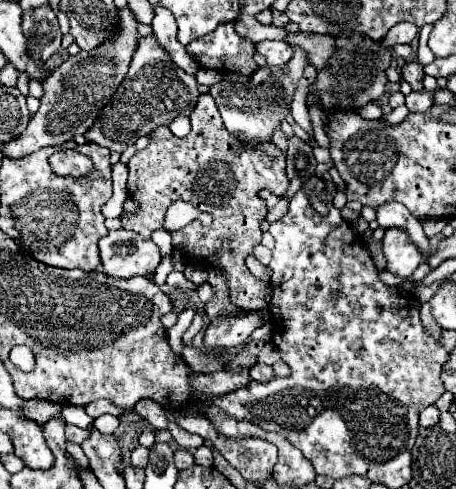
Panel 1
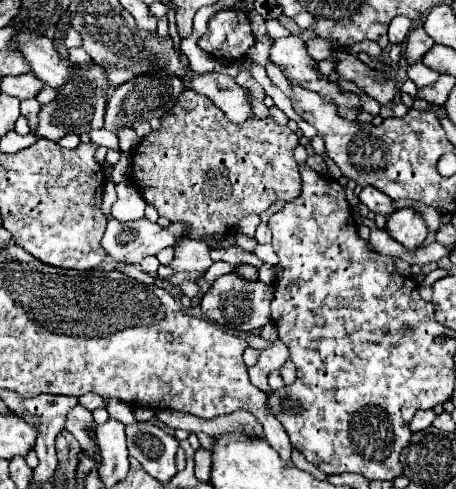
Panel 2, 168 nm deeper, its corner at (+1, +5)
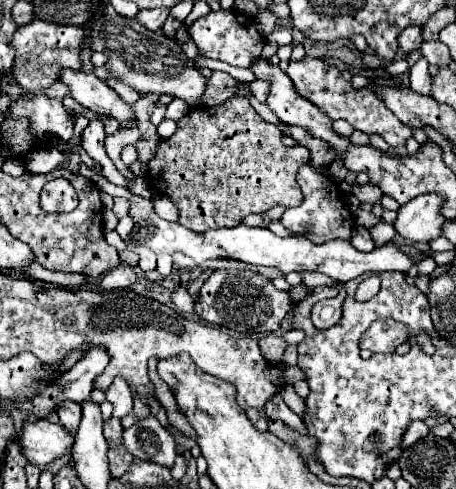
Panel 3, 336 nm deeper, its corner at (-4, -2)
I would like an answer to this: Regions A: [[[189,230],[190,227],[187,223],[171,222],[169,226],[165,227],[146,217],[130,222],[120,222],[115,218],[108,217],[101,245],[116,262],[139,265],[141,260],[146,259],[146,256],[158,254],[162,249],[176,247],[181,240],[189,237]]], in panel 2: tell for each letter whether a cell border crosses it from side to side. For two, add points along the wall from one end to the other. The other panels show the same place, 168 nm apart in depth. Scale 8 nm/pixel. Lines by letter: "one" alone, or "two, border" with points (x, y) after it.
A: one

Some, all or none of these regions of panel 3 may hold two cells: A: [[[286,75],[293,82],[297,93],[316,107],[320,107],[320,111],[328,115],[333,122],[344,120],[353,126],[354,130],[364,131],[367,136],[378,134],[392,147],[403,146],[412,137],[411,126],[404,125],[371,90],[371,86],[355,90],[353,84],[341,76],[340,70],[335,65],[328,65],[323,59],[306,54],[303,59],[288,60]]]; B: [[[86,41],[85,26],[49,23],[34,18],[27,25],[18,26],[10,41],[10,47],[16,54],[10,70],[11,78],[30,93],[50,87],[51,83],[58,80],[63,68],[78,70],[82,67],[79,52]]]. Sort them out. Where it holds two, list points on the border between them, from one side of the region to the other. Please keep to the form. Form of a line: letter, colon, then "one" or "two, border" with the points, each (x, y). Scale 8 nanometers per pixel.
A: one
B: one

